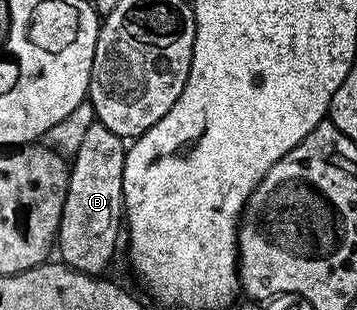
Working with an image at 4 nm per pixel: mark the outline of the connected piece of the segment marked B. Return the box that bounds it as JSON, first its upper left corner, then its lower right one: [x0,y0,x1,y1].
[57,120,126,276]

